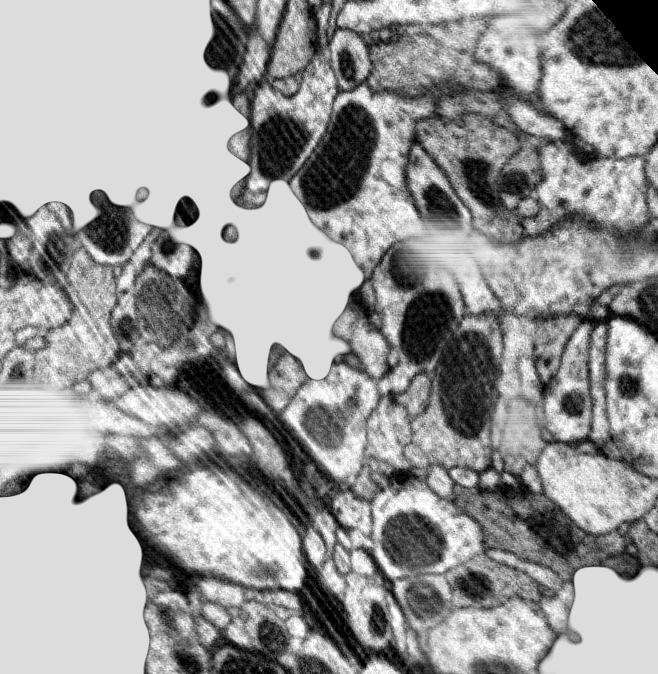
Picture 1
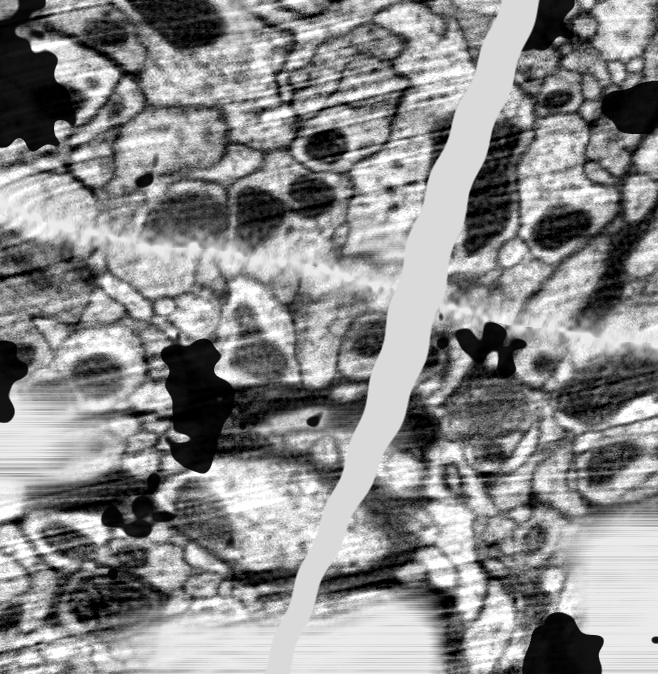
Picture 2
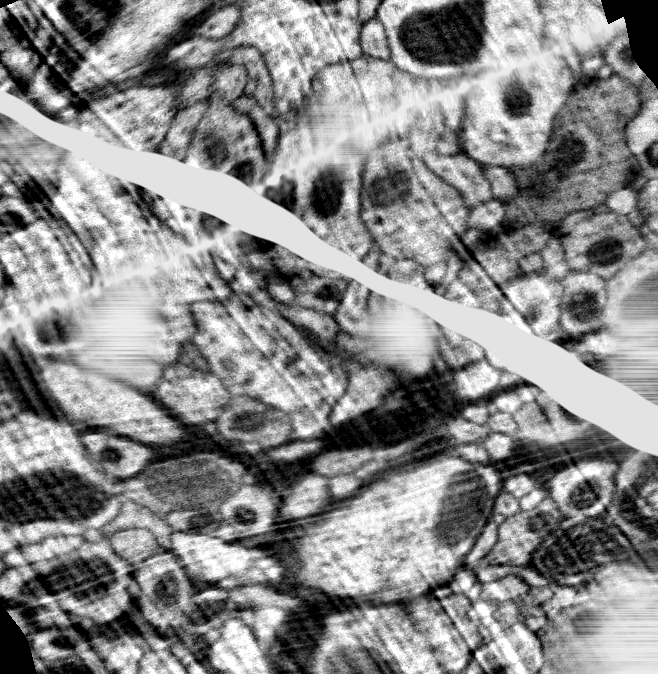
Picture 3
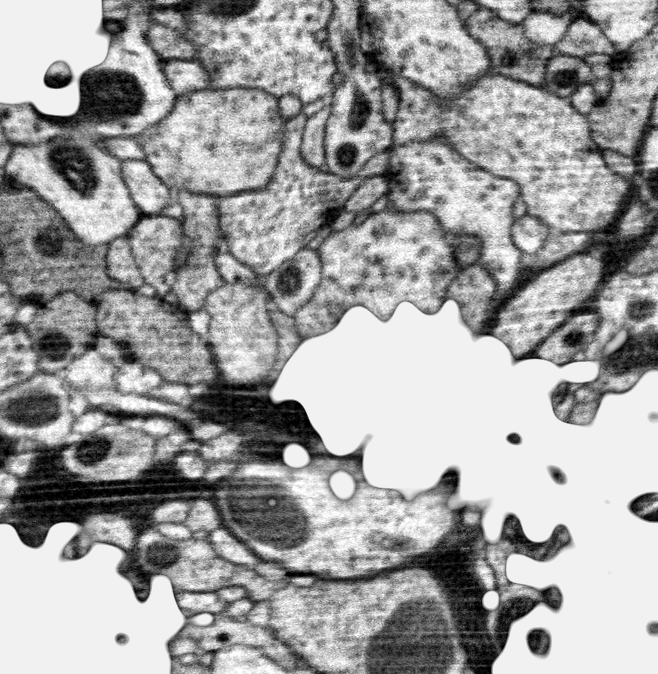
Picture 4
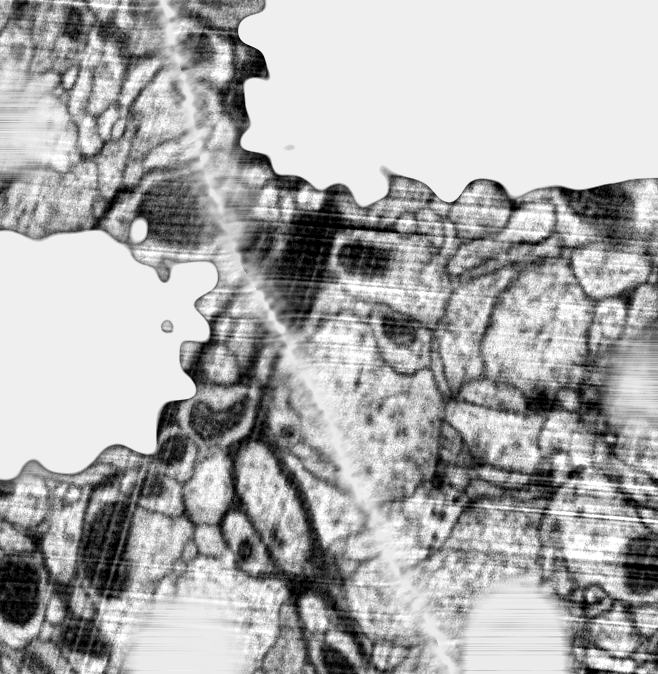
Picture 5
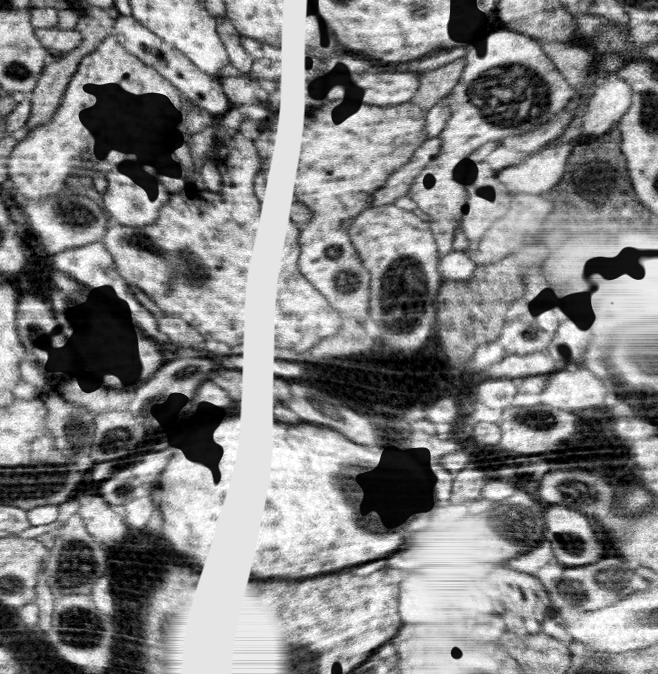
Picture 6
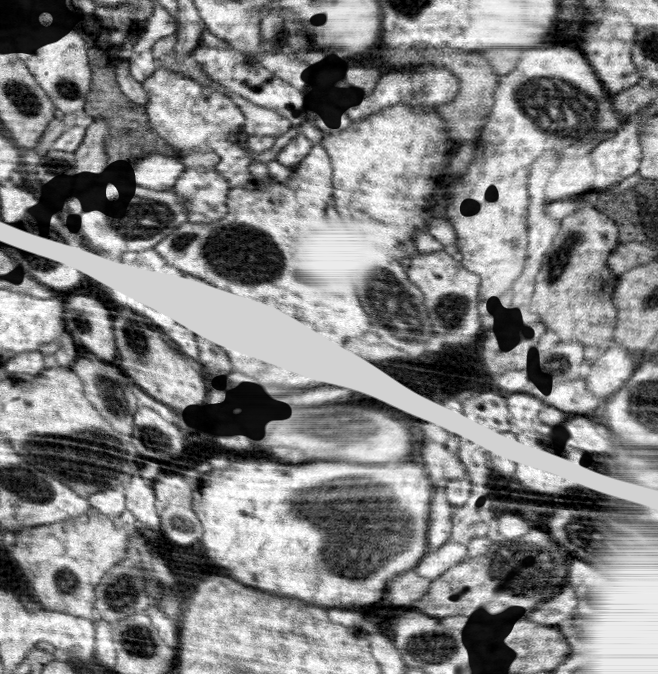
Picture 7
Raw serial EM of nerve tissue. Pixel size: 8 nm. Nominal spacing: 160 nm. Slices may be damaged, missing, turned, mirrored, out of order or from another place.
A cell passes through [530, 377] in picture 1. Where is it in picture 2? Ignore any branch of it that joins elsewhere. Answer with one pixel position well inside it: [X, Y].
[237, 161]

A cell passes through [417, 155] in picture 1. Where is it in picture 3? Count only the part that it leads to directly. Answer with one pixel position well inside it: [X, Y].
[219, 163]

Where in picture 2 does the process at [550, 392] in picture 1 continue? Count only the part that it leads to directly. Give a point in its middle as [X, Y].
[91, 165]

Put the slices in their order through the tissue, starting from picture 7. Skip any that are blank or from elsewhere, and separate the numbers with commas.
7, 6, 5, 4, 3, 2, 1

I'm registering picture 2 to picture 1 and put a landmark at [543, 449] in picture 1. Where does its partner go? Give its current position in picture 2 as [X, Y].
[87, 205]

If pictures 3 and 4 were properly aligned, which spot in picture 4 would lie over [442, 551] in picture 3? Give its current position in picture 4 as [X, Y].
[296, 542]

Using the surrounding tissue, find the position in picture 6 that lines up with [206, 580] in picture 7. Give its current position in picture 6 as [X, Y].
[160, 571]

